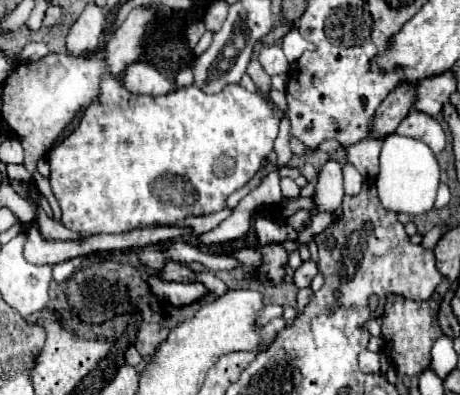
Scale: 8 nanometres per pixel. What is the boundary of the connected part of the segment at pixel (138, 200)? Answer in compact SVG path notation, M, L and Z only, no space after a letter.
M107 74L101 80L99 96L85 108L85 114L79 120L77 128L59 146L55 146L49 154L49 166L51 166L49 182L51 182L53 194L55 194L59 208L61 208L61 222L77 234L91 236L91 234L101 234L101 232L127 232L127 230L147 228L147 226L177 224L177 222L185 220L187 216L201 216L201 214L219 212L225 208L225 198L231 192L243 188L257 174L257 170L263 166L263 160L273 152L273 142L279 134L279 122L281 122L279 114L261 96L247 92L239 84L225 86L219 94L205 94L197 86L189 86L189 88L173 90L165 96L137 96L137 94L127 92L125 86L117 78Z

